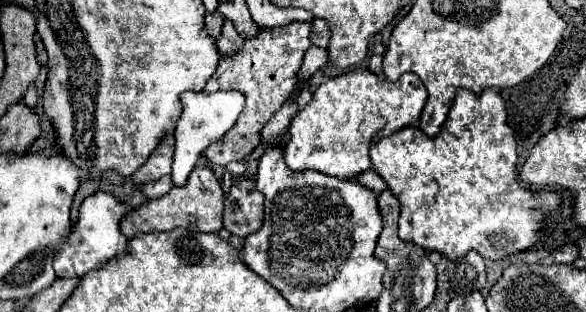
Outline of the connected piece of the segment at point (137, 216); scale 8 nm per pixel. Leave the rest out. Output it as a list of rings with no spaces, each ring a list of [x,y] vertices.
[[[198,165],[190,173],[190,179],[184,187],[174,187],[168,195],[160,199],[150,199],[142,207],[132,209],[122,219],[122,233],[132,239],[138,233],[154,233],[154,231],[172,231],[176,227],[218,233],[222,229],[222,209],[224,209],[224,191],[212,169]]]

